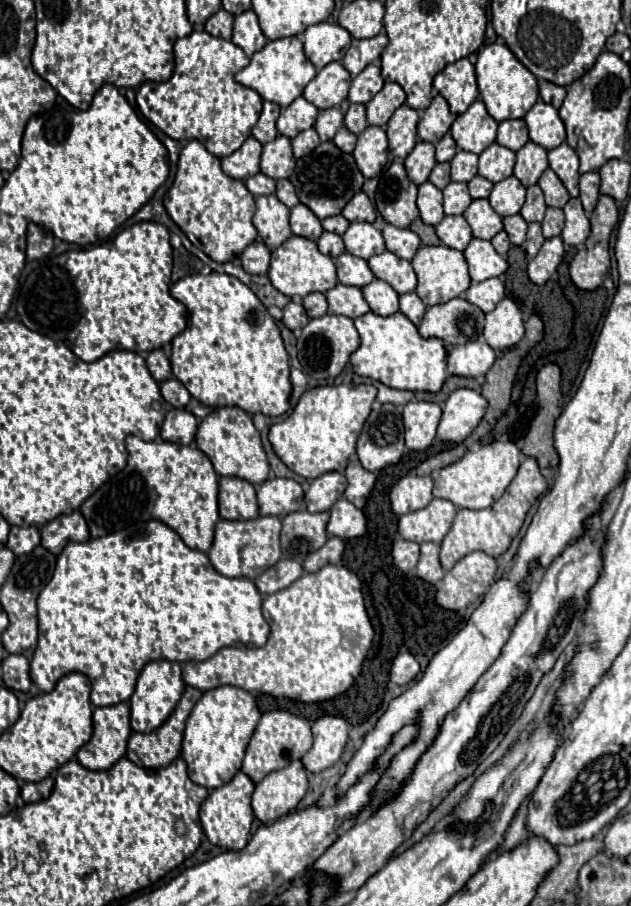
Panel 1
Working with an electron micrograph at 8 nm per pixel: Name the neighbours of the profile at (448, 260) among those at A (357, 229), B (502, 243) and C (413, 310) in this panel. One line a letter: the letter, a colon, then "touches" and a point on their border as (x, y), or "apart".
A: apart
B: apart
C: touches (420, 299)

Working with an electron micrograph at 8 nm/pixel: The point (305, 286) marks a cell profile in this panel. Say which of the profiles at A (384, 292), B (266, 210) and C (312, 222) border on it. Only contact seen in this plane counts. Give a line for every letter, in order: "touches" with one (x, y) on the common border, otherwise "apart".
A: apart
B: touches (282, 242)
C: touches (306, 237)

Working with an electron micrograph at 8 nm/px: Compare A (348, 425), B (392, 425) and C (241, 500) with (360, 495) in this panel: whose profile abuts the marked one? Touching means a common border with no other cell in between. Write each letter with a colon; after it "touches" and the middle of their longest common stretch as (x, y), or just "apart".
A: touches (348, 462)
B: touches (364, 467)
C: apart

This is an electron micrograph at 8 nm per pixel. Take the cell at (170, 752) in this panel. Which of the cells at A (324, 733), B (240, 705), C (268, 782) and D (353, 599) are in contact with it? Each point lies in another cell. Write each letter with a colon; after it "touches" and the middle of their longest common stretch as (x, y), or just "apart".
A: apart
B: touches (185, 723)
C: apart
D: touches (194, 687)

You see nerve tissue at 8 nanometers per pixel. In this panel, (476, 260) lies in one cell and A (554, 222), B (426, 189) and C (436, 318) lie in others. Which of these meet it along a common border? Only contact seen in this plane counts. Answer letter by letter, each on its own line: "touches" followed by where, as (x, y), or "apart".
A: apart
B: apart
C: apart

